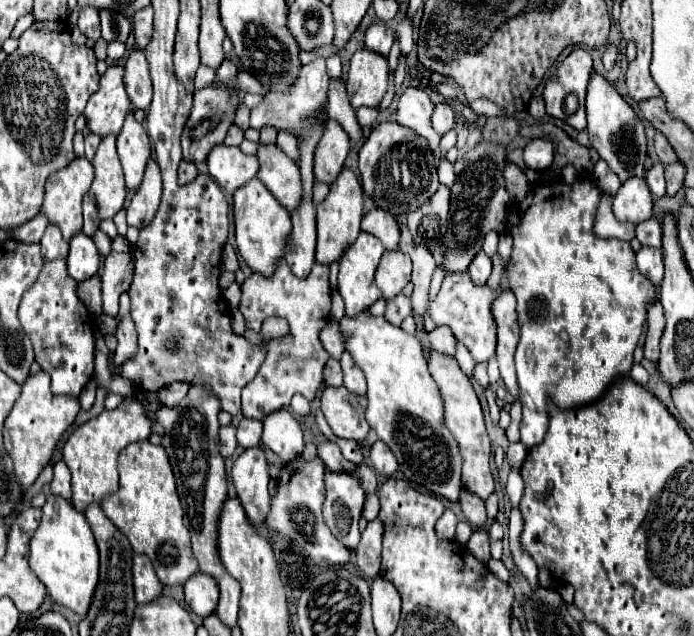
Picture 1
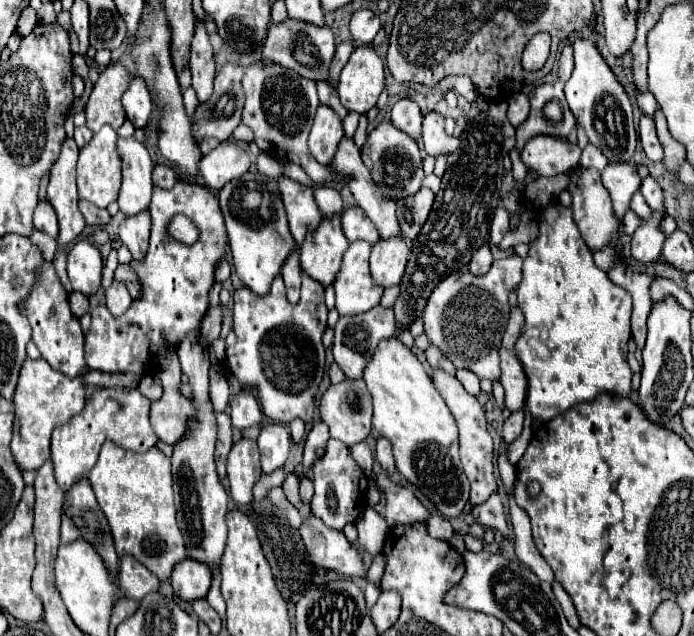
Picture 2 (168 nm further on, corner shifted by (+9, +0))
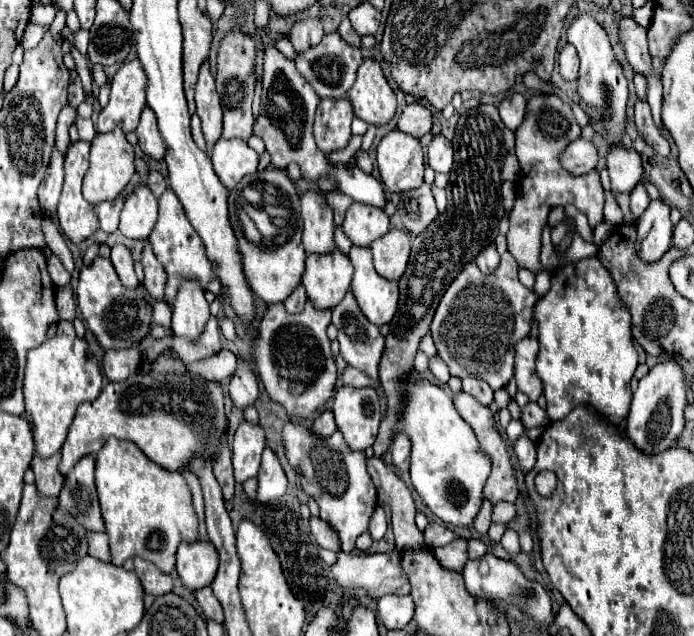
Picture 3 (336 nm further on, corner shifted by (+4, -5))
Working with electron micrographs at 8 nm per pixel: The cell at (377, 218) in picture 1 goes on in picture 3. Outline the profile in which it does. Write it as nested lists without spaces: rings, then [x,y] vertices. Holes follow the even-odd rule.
[[[353,202],[341,228],[353,246],[369,246],[375,238],[381,238],[389,230],[389,218],[379,208]]]

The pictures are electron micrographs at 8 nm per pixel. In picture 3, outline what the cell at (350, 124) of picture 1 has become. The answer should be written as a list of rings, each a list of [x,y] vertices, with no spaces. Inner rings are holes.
[[[343,18],[341,20],[341,24],[339,24],[339,30],[337,30],[339,34],[341,34],[341,38],[345,40],[345,42],[349,42],[349,44],[353,44],[353,46],[361,46],[361,36],[353,30],[353,26],[351,26],[351,22],[349,22],[349,18]]]

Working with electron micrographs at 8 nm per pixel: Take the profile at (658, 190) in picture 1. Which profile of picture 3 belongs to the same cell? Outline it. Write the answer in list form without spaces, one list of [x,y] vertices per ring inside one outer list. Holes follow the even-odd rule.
[[[653,200],[645,214],[637,220],[637,242],[635,254],[643,262],[657,262],[673,244],[673,224],[669,220],[669,204]]]

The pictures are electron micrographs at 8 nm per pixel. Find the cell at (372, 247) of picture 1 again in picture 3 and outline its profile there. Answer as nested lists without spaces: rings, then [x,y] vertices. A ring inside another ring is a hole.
[[[353,246],[349,258],[355,268],[351,288],[361,312],[371,320],[371,324],[377,324],[379,328],[389,324],[397,314],[399,284],[389,282],[375,272],[369,248]]]

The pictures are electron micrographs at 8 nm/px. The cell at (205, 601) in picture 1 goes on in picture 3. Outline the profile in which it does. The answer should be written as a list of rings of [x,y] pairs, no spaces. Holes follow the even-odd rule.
[[[195,540],[193,544],[181,544],[177,550],[177,572],[183,584],[191,590],[209,586],[219,566],[217,550],[211,542]]]

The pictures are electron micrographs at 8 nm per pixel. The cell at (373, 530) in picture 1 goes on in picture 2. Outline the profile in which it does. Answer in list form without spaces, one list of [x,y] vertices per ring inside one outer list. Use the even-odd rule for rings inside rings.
[[[366,507],[364,515],[360,515],[360,519],[356,521],[356,527],[358,527],[360,549],[370,557],[376,557],[382,551],[384,539],[390,531],[386,519],[380,513],[376,513],[372,507]]]

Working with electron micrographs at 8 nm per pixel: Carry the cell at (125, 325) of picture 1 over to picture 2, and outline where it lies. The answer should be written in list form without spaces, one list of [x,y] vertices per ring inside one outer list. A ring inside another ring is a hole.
[[[112,283],[112,287],[106,291],[106,307],[114,317],[122,317],[132,303],[132,297],[128,289],[122,283]]]

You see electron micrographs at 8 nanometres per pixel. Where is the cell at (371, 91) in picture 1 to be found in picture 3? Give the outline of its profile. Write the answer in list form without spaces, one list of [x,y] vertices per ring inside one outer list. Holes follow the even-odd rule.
[[[373,58],[363,60],[357,80],[349,90],[349,98],[353,102],[355,116],[367,124],[381,126],[395,116],[395,94],[387,84],[379,62]]]

